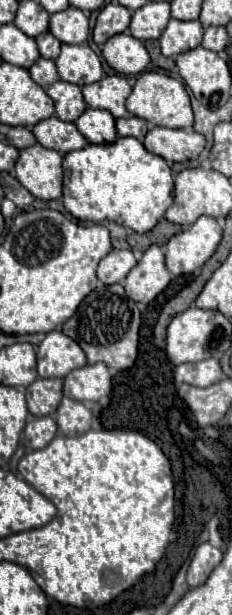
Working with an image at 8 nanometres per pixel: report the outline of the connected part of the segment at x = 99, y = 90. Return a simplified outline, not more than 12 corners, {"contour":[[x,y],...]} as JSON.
{"contour":[[122,75],[82,87],[90,107],[116,119],[130,115],[124,105],[132,87]]}

